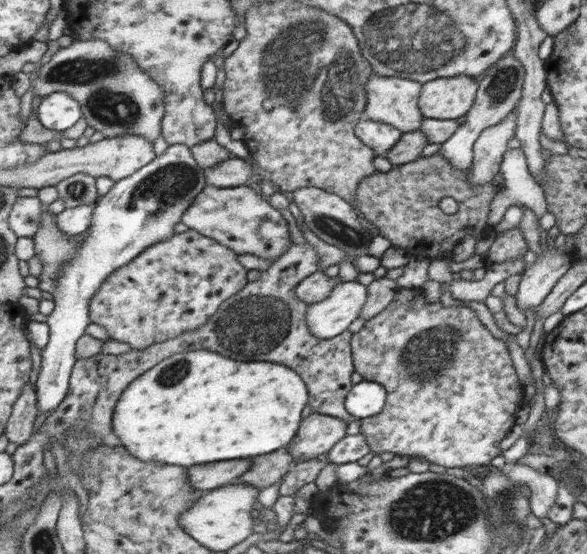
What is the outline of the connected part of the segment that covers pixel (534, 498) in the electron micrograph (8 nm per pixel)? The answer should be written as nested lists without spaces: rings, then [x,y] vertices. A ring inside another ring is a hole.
[[[520,463],[509,465],[506,473],[511,483],[521,483],[528,487],[530,513],[537,518],[547,517],[547,512],[557,497],[557,480],[550,473],[542,473]]]

